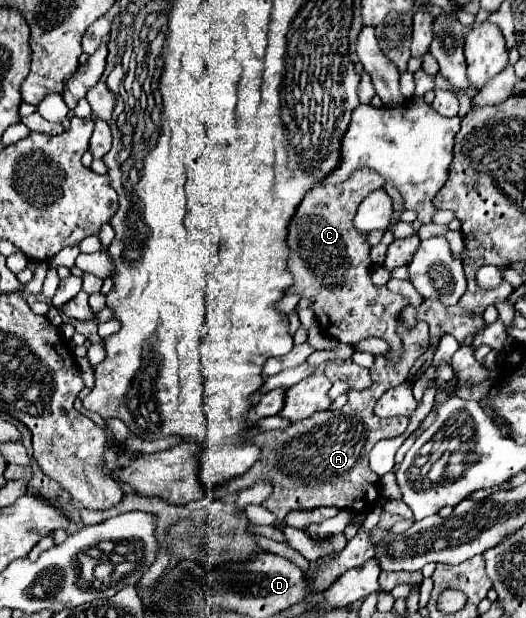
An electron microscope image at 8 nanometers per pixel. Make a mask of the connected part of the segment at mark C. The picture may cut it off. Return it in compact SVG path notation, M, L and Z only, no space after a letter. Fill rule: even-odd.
M361 170L355 172L351 182L343 182L343 186L315 186L303 196L287 226L287 268L293 274L293 286L285 294L313 300L311 310L317 314L319 328L333 340L353 346L369 336L383 338L389 344L389 352L384 357L387 362L397 364L403 354L403 342L397 334L397 314L409 302L393 294L387 286L375 286L371 282L373 264L369 260L369 246L365 236L351 228L355 206L383 184L379 174Z

